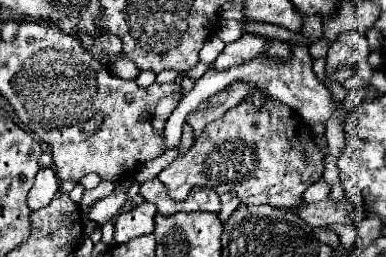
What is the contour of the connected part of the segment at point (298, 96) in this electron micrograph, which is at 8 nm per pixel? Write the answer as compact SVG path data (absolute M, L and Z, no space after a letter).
M289 44L291 46L291 58L289 60L279 60L275 56L257 56L255 60L249 60L247 64L241 64L241 66L235 66L235 68L229 68L229 70L223 70L223 72L215 72L215 70L209 70L205 76L201 76L197 82L195 82L195 88L185 94L181 98L177 108L173 111L173 114L167 118L164 126L165 135L165 150L172 149L179 146L181 141L181 128L183 128L183 122L187 118L189 112L193 112L201 100L213 96L215 92L223 90L225 86L229 86L231 82L249 82L251 86L255 88L261 88L265 92L269 92L271 98L279 100L281 104L287 104L289 108L293 108L295 112L299 112L307 122L327 122L331 112L339 108L339 104L335 104L331 100L331 92L329 88L317 80L313 68L311 68L311 56L307 52L307 48L303 44Z

